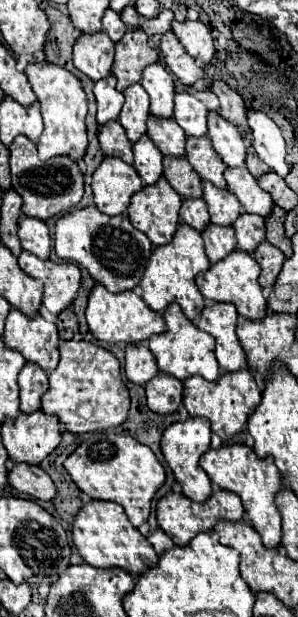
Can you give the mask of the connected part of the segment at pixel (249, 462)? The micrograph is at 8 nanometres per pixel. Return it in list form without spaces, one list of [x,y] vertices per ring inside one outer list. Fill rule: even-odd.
[[[224,444],[218,450],[210,448],[206,454],[202,454],[200,466],[204,468],[204,472],[208,474],[212,484],[216,484],[224,490],[236,492],[240,496],[242,506],[248,512],[252,526],[262,536],[264,546],[268,546],[268,548],[278,546],[282,532],[280,532],[280,512],[274,504],[274,496],[282,484],[282,478],[280,478],[276,464],[272,462],[272,458],[260,458],[254,452],[254,448],[250,448],[246,444]]]

